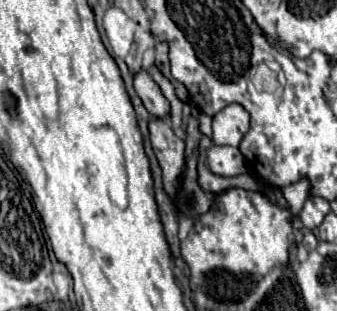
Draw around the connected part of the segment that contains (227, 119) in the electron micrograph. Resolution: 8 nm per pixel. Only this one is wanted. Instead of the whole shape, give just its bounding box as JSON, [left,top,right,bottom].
[212,105,250,145]

